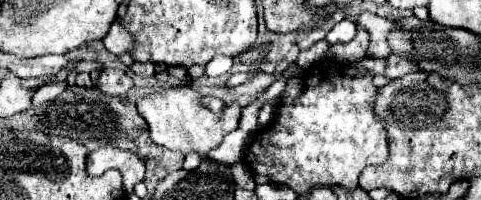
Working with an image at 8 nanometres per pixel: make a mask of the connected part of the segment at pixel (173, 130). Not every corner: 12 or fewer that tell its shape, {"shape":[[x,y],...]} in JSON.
{"shape":[[177,86],[137,100],[153,142],[207,158],[241,106],[211,114]]}

